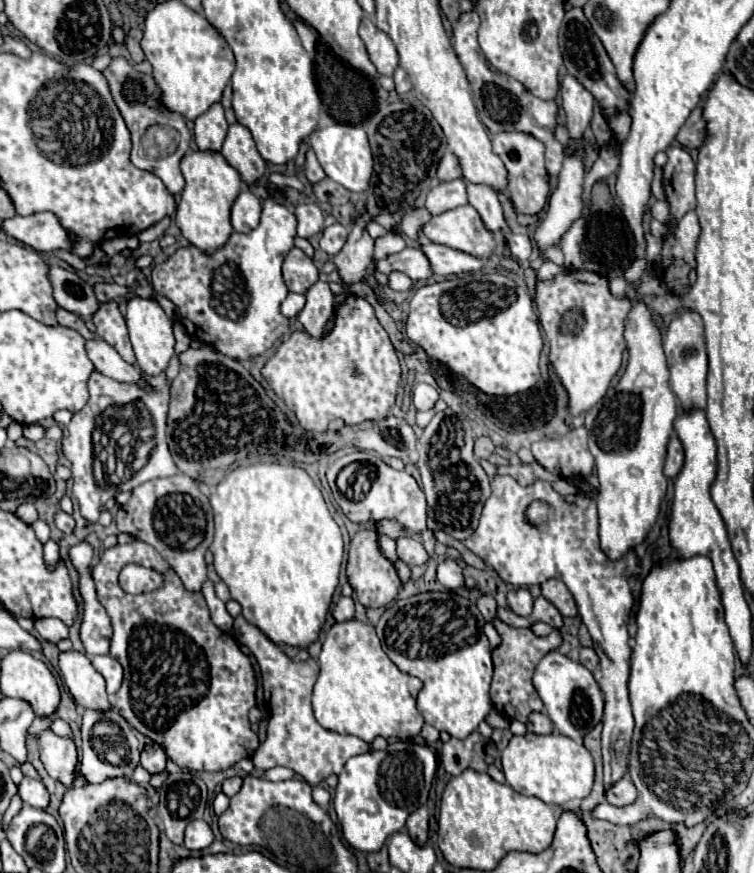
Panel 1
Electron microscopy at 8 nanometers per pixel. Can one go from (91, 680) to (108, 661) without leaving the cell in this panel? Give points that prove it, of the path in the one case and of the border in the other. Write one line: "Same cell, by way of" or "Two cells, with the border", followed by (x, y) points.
Two cells, with the border (90, 658), (93, 667), (105, 678), (108, 696), (112, 698)

